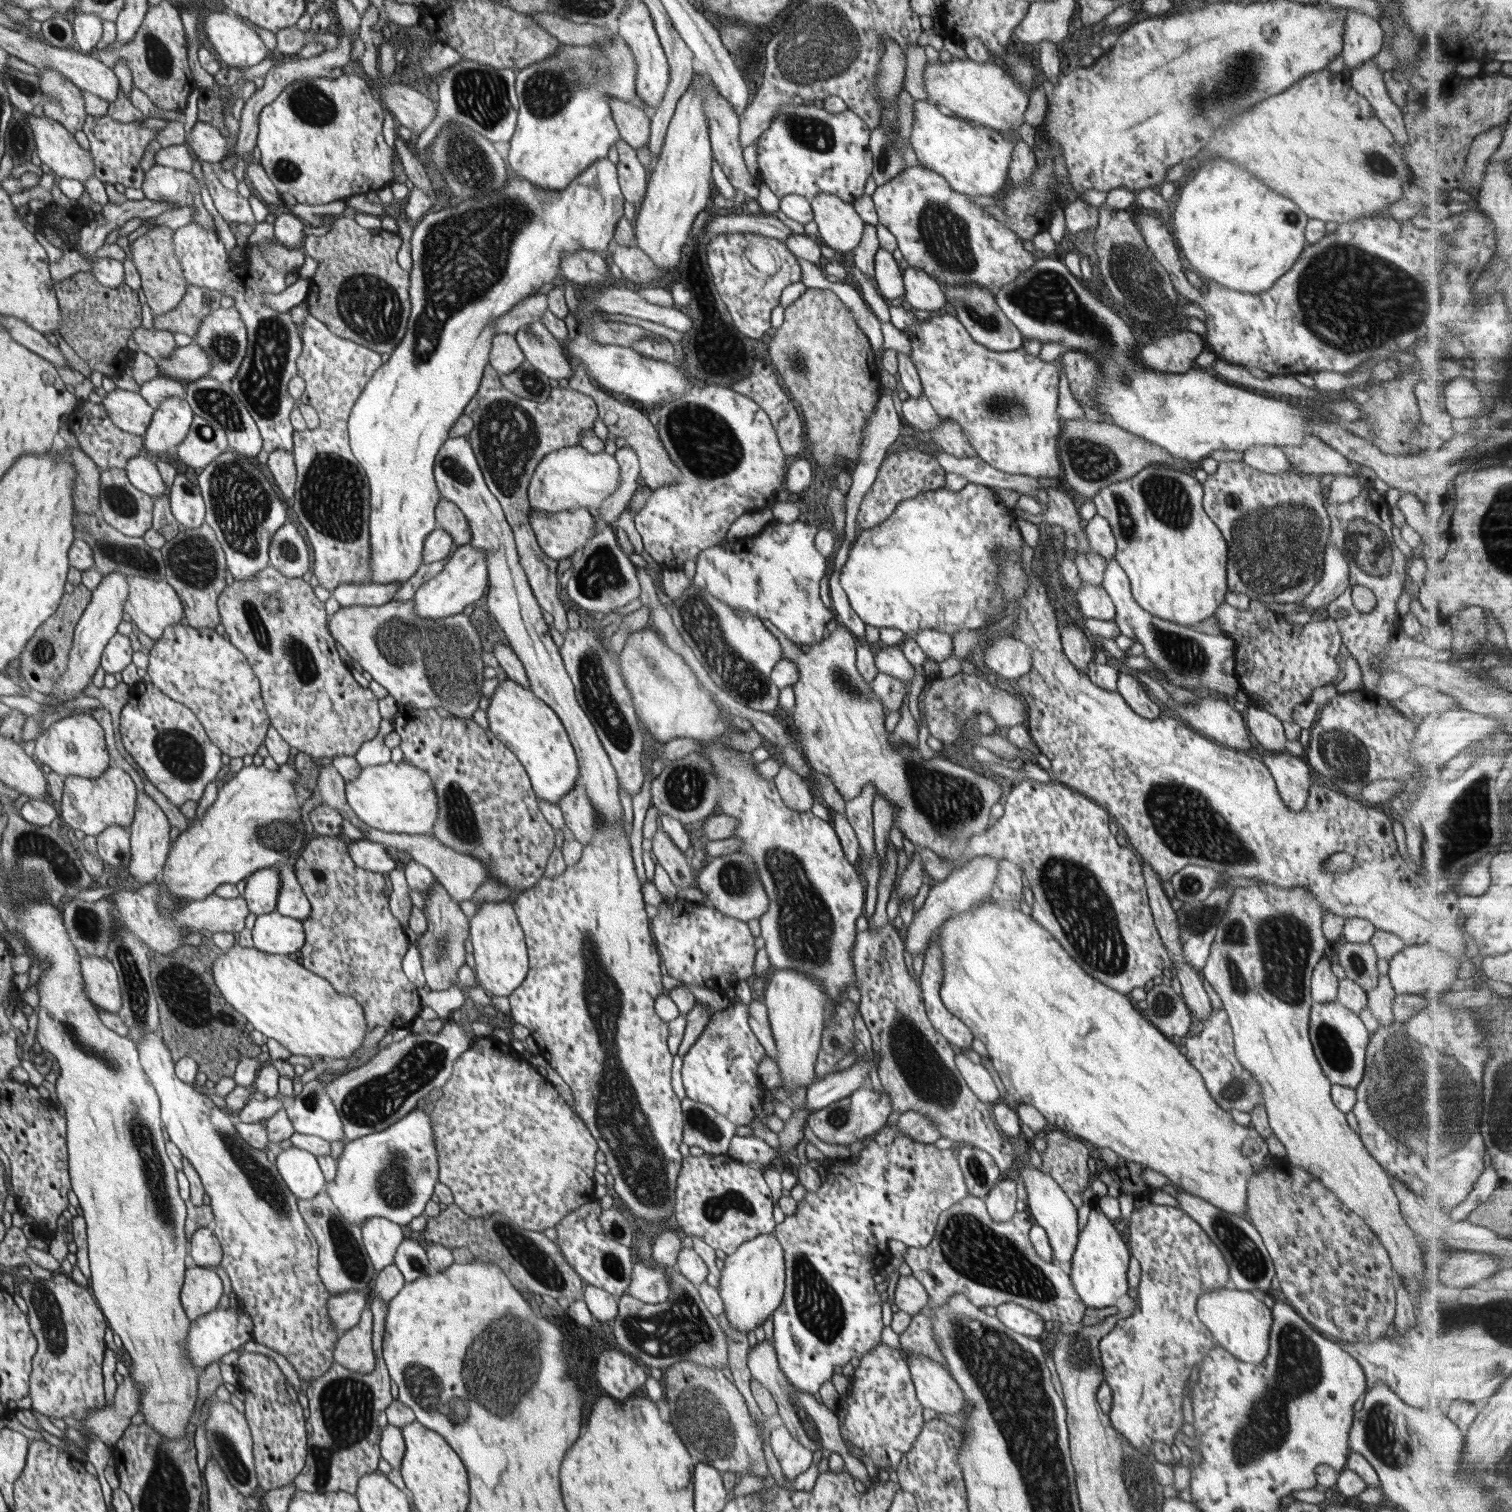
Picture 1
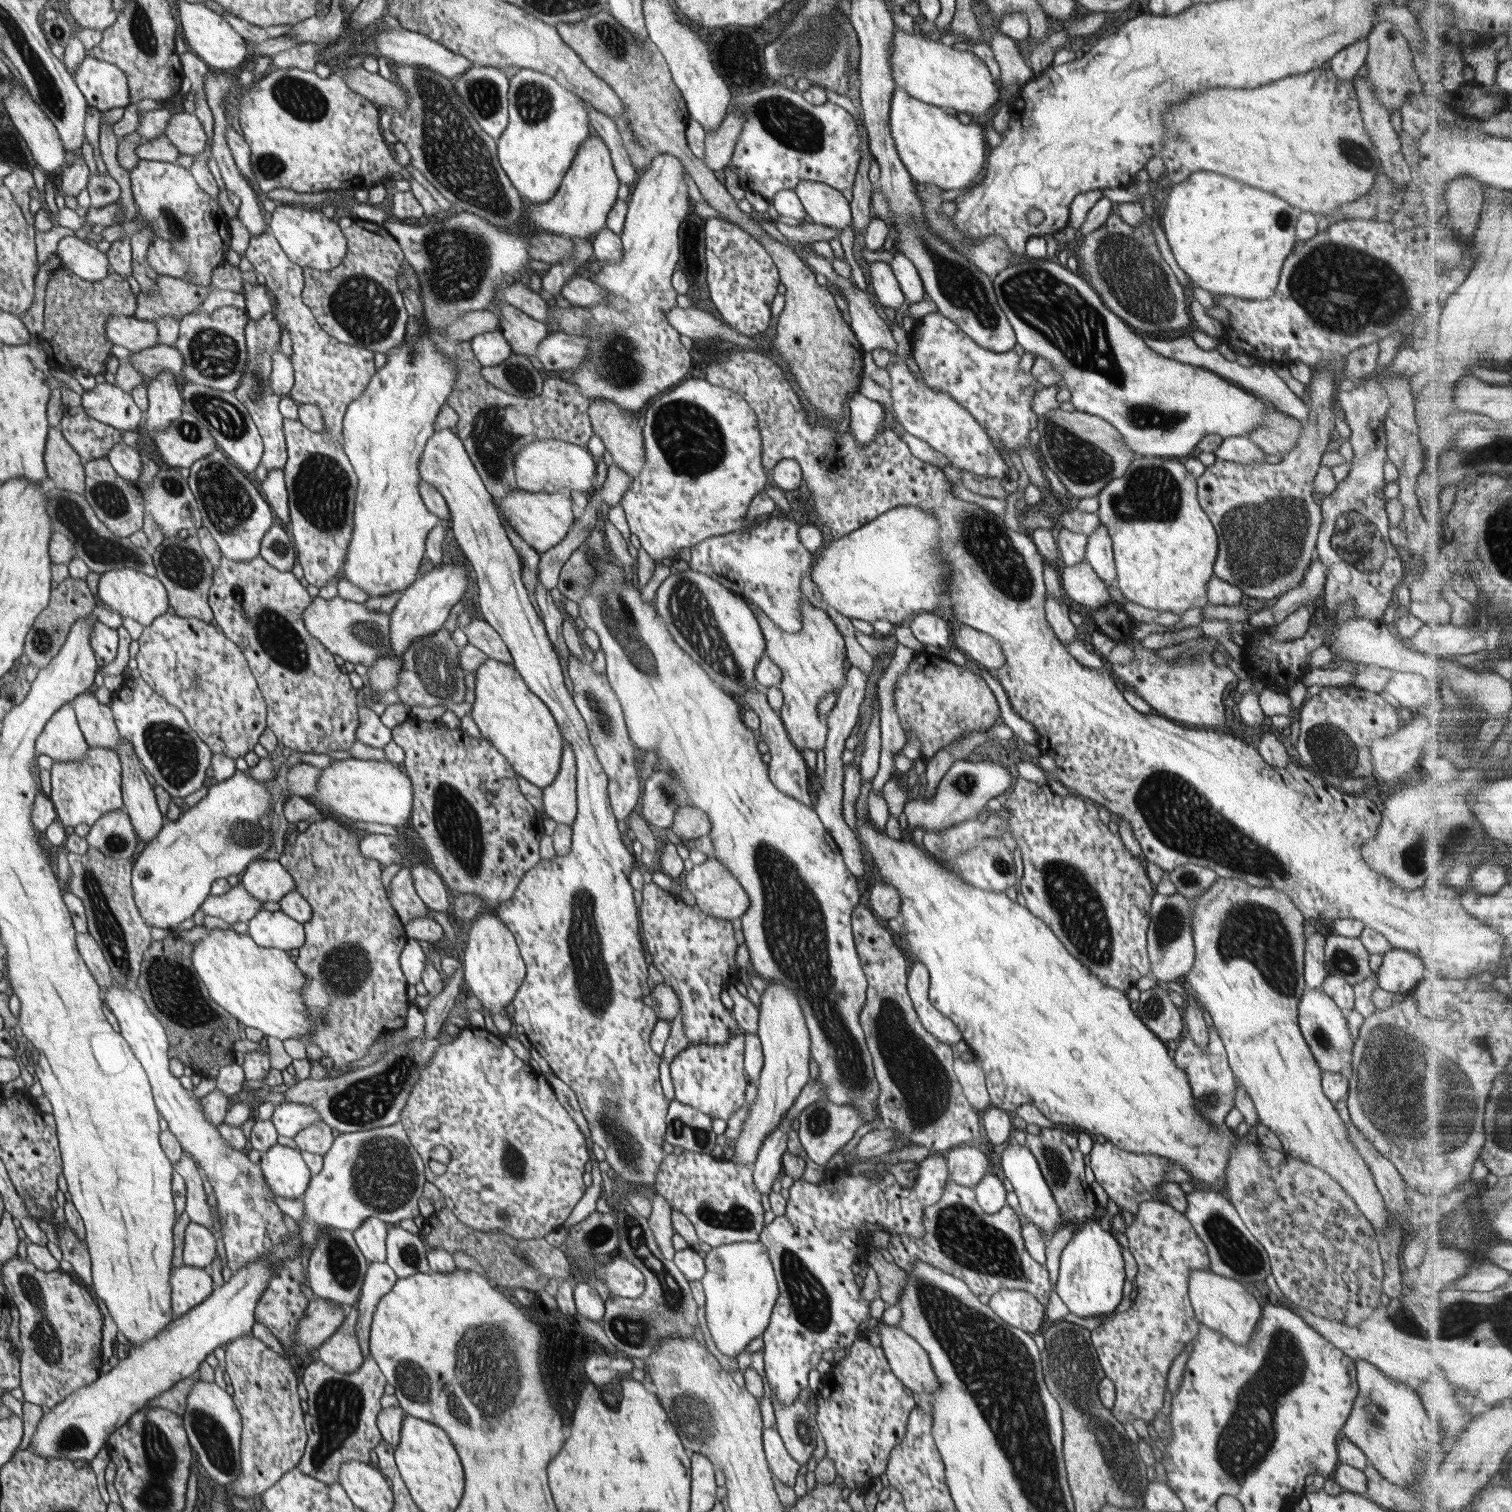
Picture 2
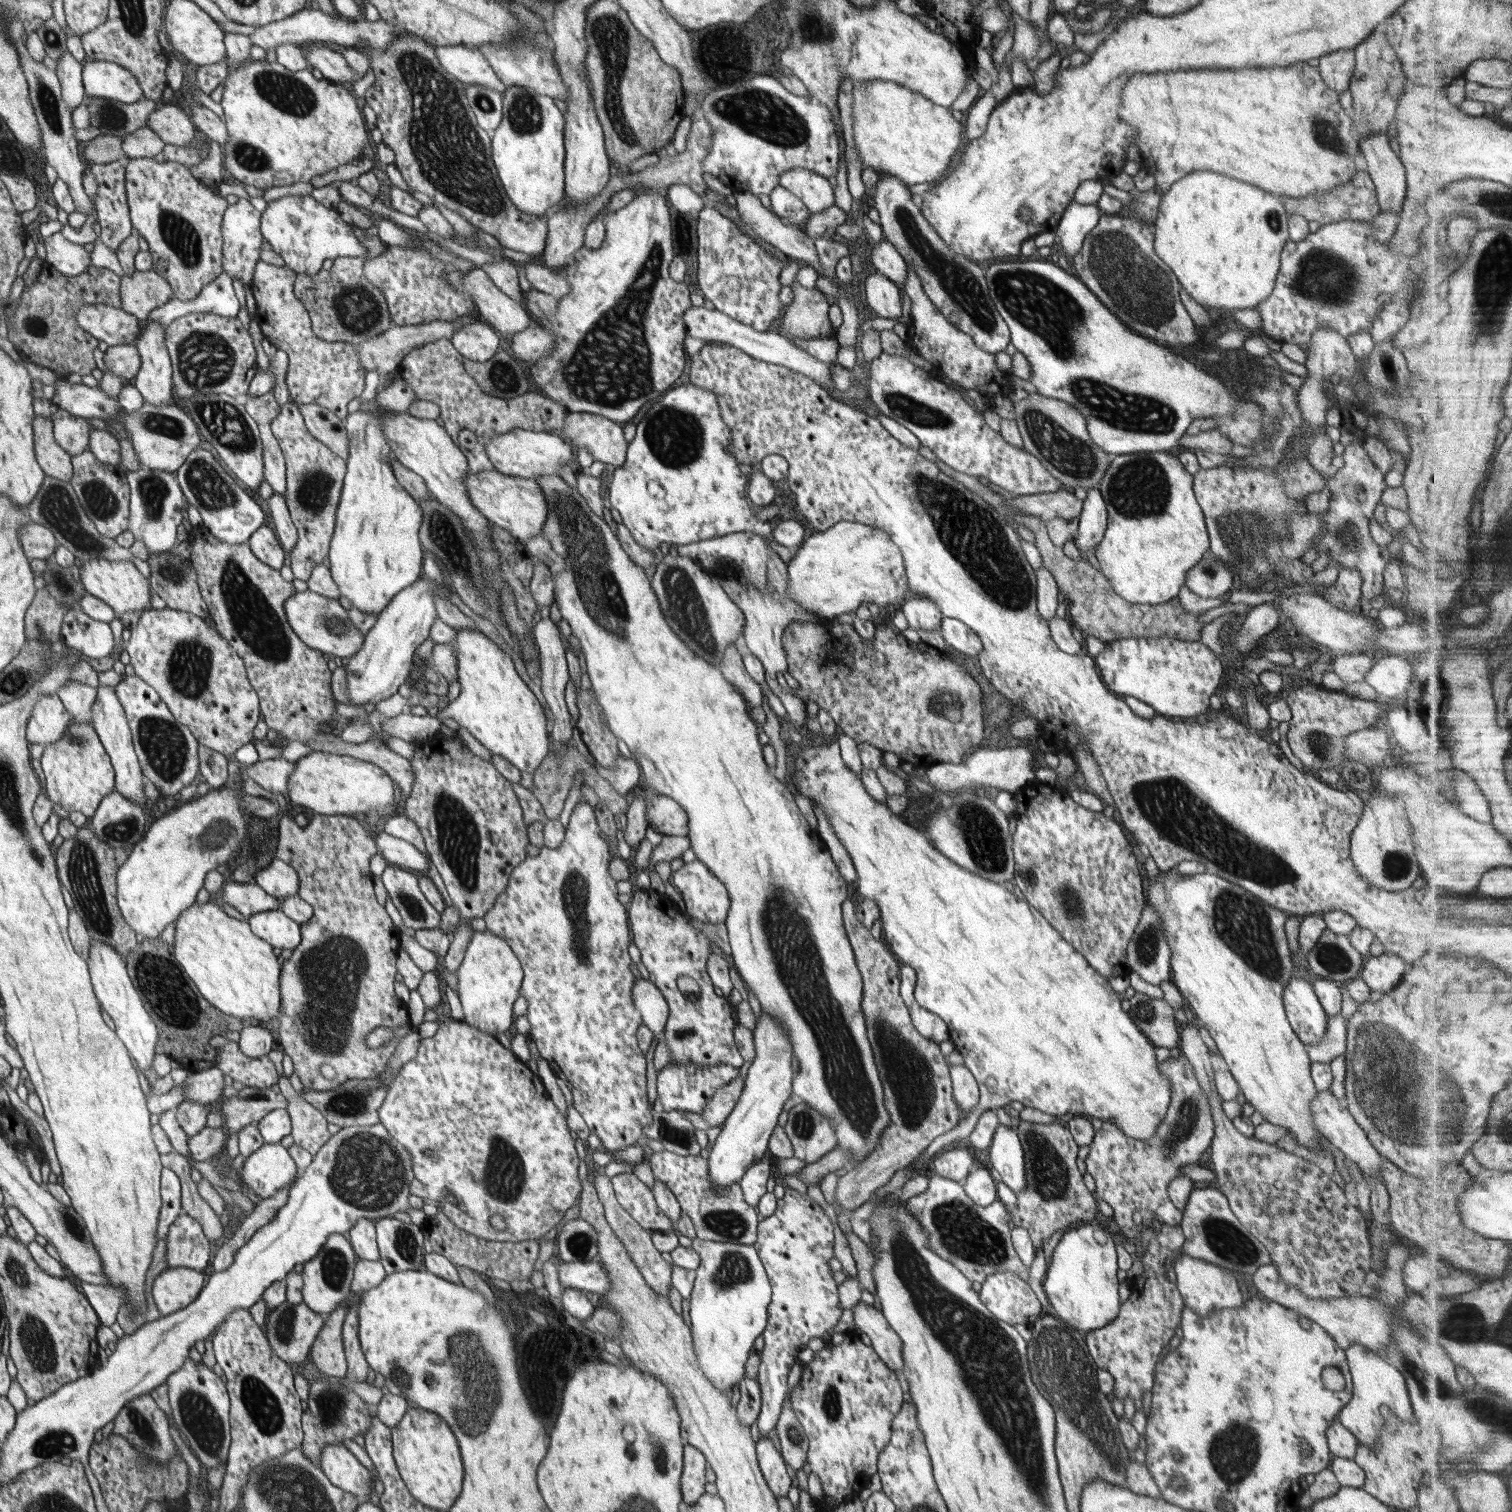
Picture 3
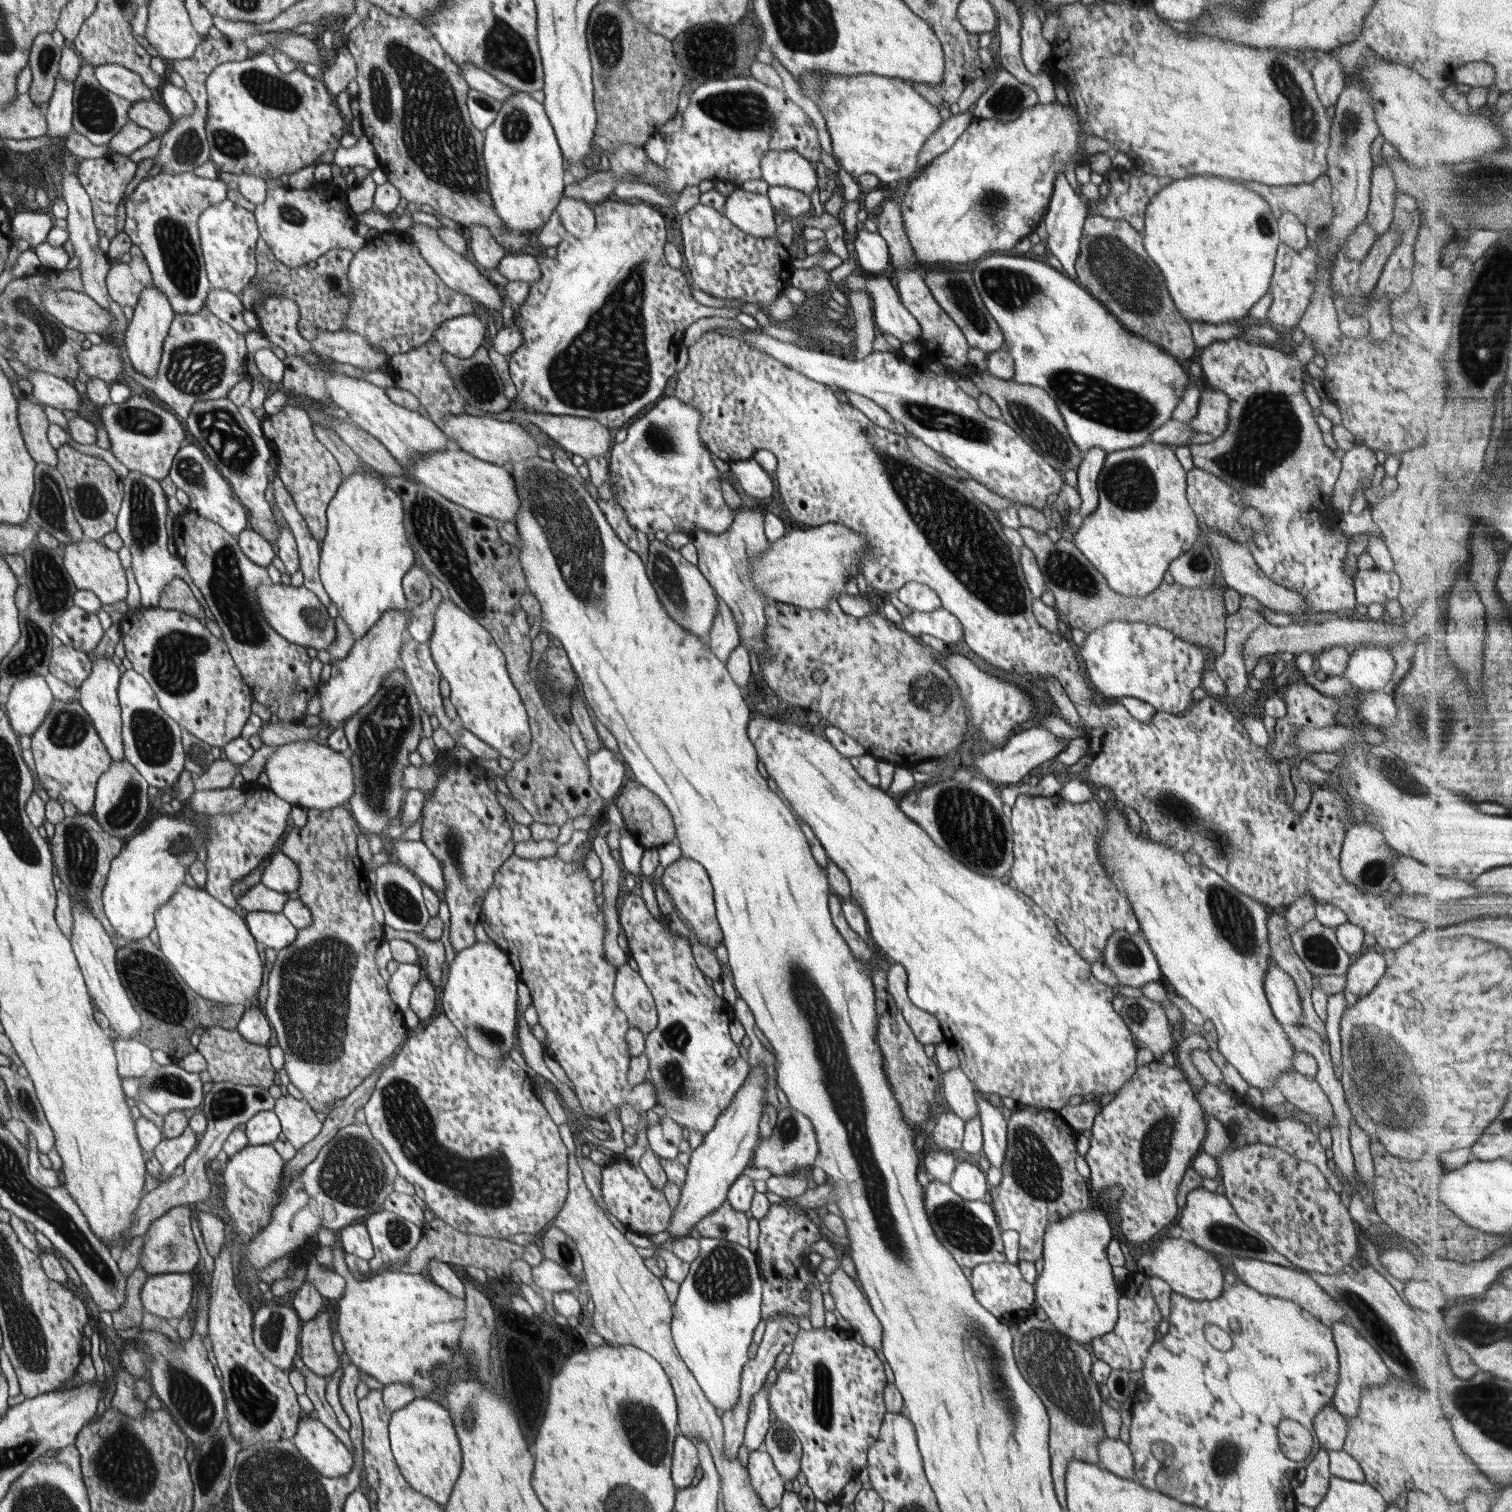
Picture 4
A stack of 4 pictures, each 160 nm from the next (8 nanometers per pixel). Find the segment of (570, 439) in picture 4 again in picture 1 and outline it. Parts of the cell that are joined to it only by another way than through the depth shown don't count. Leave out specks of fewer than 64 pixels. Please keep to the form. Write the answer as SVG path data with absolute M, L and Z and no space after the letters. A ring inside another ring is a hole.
M590 386L588 390L590 390L590 397L594 398L597 405L598 418L607 426L609 436L624 438L626 440L624 447L636 451L641 468L639 474L643 476L650 489L662 488L665 484L671 484L671 482L681 479L680 469L674 464L668 451L664 448L658 429L652 425L647 415L643 414L641 408L624 405L602 392L598 387L592 388Z

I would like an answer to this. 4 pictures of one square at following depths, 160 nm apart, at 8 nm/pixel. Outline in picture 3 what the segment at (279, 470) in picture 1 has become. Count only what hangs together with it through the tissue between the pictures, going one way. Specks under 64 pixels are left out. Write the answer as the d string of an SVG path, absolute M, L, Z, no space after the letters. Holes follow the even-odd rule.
M274 493L268 499L268 508L270 508L270 514L272 514L272 522L274 522L274 528L276 528L278 541L287 551L291 552L297 543L298 534L296 525L291 519L285 497Z

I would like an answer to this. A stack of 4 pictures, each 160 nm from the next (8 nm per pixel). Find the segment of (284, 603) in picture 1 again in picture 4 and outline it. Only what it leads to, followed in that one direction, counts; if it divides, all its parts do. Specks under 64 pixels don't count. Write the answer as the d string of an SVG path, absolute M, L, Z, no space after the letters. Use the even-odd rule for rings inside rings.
M186 510L176 516L173 546L177 556L183 560L189 570L189 575L195 584L195 591L206 600L226 644L230 647L234 662L242 671L246 682L253 688L254 698L260 704L264 704L271 714L276 714L282 722L294 723L294 720L304 718L308 700L316 696L316 682L310 676L310 656L304 646L290 642L289 639L278 634L262 614L257 601L257 588L261 584L272 586L272 580L266 572L267 568L258 566L258 563L243 553L236 536L230 535L218 523L192 510Z

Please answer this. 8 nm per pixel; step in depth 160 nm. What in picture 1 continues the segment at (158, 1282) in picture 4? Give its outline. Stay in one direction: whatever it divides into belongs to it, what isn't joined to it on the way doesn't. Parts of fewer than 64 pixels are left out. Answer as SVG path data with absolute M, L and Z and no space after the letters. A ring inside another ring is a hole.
M189 1266L182 1286L181 1302L190 1320L219 1308L224 1288L216 1268Z

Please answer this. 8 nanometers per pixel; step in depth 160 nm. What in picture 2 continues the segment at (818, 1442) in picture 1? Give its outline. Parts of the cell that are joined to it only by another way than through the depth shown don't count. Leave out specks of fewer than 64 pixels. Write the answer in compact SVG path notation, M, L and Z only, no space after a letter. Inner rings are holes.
M774 1396L771 1402L776 1416L774 1426L781 1434L787 1451L799 1465L806 1464L816 1448L816 1432L819 1432L815 1398L810 1398L806 1405L798 1399L786 1404Z

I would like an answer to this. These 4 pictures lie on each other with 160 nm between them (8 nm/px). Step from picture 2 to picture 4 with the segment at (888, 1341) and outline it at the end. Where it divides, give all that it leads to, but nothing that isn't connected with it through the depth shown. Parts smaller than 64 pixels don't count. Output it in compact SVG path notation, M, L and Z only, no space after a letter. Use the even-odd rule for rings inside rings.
M842 1267L826 1278L829 1282L829 1292L833 1296L836 1310L850 1322L855 1333L862 1336L864 1345L875 1350L882 1349L882 1323L874 1314L870 1301L856 1286L856 1282Z

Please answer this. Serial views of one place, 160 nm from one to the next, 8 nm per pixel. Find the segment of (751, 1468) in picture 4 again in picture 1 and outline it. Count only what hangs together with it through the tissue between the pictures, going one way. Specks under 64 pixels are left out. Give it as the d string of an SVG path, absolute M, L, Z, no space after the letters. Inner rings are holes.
M784 1425L771 1431L770 1442L783 1474L790 1482L812 1466L814 1451L800 1444Z

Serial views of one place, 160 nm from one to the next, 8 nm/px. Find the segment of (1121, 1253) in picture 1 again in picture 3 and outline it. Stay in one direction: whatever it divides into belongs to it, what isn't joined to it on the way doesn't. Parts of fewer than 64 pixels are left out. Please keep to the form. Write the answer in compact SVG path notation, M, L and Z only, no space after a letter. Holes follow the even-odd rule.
M1097 1223L1087 1224L1075 1230L1065 1230L1059 1233L1054 1239L1052 1260L1046 1270L1046 1277L1042 1284L1049 1303L1056 1310L1058 1318L1066 1321L1076 1330L1083 1330L1089 1333L1091 1330L1105 1327L1111 1320L1116 1318L1119 1313L1121 1303L1118 1296L1116 1244L1112 1236L1104 1228L1100 1228Z

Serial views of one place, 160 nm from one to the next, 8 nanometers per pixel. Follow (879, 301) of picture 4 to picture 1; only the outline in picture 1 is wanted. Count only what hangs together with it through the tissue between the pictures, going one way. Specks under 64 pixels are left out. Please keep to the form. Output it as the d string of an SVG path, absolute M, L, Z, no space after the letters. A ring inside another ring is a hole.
M879 247L874 260L874 278L878 284L878 293L888 303L894 299L905 298L902 272L892 253Z

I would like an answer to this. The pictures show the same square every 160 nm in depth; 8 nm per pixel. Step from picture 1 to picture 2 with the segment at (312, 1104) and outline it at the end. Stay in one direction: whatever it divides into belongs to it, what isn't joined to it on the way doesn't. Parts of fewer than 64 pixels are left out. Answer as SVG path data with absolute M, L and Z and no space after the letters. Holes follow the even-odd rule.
M283 1102L274 1109L270 1120L280 1137L294 1138L303 1128L321 1119L321 1114L312 1105Z

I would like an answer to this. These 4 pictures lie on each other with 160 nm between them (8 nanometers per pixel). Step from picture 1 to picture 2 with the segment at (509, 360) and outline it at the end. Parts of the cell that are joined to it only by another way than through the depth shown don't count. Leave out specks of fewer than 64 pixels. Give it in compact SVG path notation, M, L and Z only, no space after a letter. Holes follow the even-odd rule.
M500 330L476 335L468 343L482 366L498 366L514 353Z

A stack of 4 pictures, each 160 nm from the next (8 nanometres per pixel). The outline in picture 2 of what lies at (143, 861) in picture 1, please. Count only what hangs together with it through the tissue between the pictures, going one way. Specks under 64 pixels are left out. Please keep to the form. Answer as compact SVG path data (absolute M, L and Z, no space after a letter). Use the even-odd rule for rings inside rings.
M119 736L114 752L122 763L124 810L133 819L138 842L141 842L144 848L159 836L159 832L163 829L164 818L158 810L152 786L146 780L146 774L140 766L141 760L134 753L132 745Z

